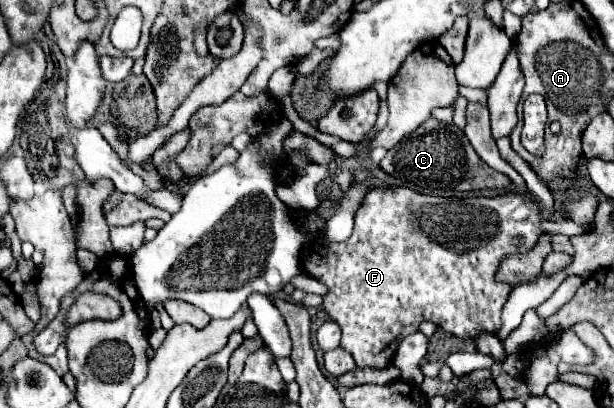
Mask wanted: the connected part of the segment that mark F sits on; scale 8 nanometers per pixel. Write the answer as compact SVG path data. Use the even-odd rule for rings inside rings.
M398 186L398 188L378 188L378 190L372 190L372 194L366 194L364 198L364 204L357 211L355 216L354 232L352 236L342 242L342 244L326 244L326 242L318 242L318 246L314 246L312 250L312 258L306 254L304 256L304 272L310 274L312 278L320 280L322 284L328 286L328 294L324 296L324 308L328 312L328 316L340 326L342 330L342 340L340 340L340 346L352 354L354 362L358 368L386 368L394 354L396 354L396 346L400 344L400 340L408 334L414 334L420 326L420 322L424 320L430 320L434 322L436 326L444 328L446 332L458 336L458 338L474 338L478 336L478 332L496 332L498 326L502 326L502 320L500 320L500 314L502 314L502 308L508 300L508 294L510 294L510 286L506 284L498 284L494 280L494 274L498 270L498 264L500 260L506 256L506 254L516 254L516 252L526 252L534 246L534 242L540 238L542 234L542 214L540 214L540 208L538 204L528 196L528 194L518 194L518 192L508 192L508 194L500 194L500 196L494 196L494 198L464 198L464 200L456 200L456 198L440 198L440 196L424 196L424 194L418 194L418 192L412 192L404 186ZM514 238L522 238L520 244L514 244Z

